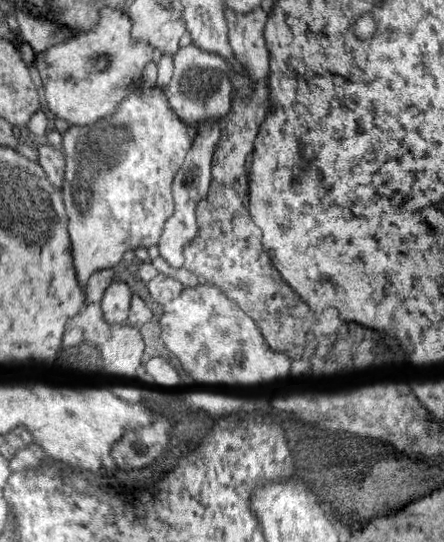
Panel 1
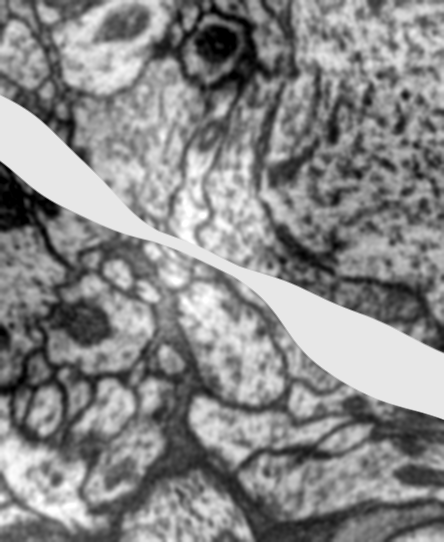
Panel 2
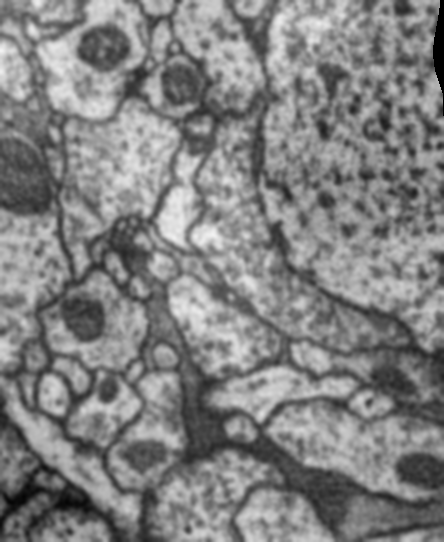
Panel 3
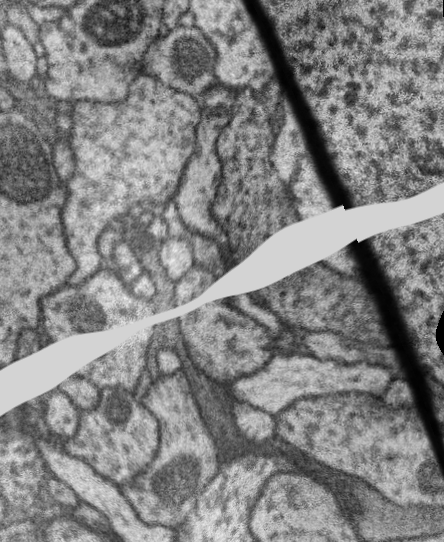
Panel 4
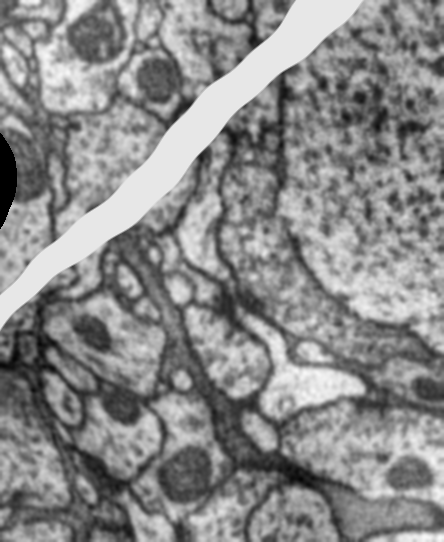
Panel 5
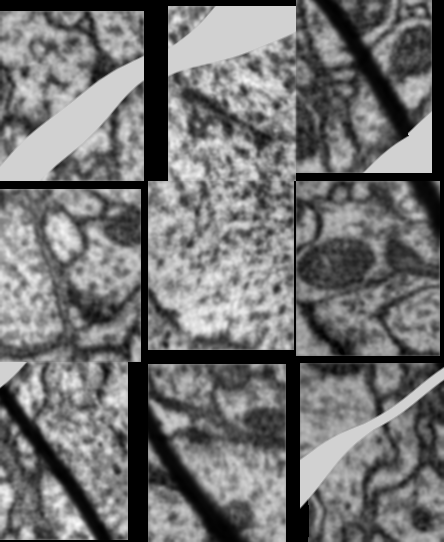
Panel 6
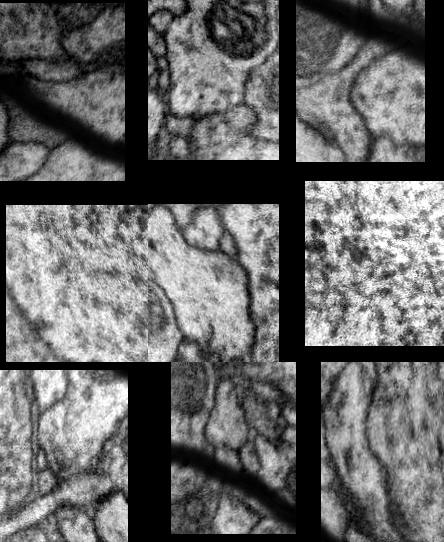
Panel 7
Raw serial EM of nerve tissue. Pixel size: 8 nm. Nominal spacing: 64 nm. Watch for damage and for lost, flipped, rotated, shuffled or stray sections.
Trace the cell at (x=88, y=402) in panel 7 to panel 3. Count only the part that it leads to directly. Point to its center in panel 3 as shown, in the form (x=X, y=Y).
(x=113, y=404)

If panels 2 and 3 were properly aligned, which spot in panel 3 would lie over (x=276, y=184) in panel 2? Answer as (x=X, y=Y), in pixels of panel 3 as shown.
(x=273, y=186)

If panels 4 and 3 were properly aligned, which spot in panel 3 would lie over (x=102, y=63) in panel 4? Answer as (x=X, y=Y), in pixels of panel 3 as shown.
(x=94, y=87)

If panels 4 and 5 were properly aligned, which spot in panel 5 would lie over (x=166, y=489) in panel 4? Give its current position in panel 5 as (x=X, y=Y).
(x=168, y=484)

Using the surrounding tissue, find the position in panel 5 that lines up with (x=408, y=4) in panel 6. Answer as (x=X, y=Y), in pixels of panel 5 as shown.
(x=143, y=35)

